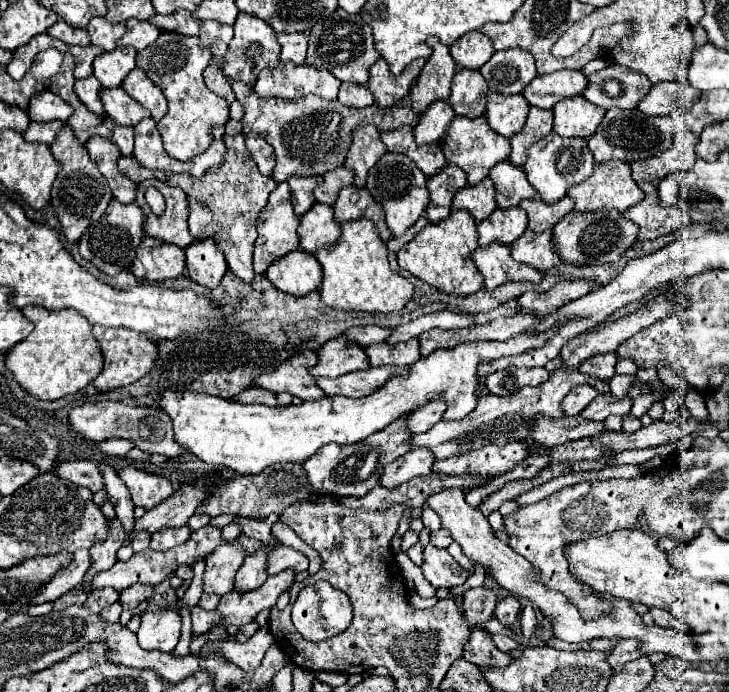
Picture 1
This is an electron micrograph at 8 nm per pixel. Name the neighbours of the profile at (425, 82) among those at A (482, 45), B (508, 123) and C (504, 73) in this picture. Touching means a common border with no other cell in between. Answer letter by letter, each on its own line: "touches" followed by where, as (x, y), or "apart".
A: touches (452, 58)
B: apart
C: apart

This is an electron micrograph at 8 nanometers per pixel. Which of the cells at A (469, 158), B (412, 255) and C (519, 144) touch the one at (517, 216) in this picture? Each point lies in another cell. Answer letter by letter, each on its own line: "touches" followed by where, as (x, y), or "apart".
A: apart
B: touches (477, 235)
C: apart

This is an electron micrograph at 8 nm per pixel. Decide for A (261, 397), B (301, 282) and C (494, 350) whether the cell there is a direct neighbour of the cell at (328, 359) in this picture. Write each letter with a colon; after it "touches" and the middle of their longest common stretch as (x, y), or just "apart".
A: apart
B: apart
C: apart

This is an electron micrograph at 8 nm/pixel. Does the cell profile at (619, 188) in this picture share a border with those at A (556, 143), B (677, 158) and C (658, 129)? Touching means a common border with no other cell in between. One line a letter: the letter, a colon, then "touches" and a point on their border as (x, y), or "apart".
A: touches (581, 181)
B: touches (631, 173)
C: touches (613, 158)

